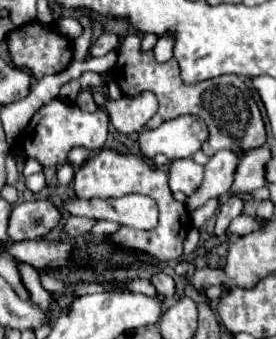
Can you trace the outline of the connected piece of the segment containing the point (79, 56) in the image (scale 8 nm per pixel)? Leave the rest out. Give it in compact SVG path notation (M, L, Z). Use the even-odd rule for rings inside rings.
M82 17L80 19L82 27L84 27L84 33L72 41L72 55L76 61L84 61L86 55L88 55L88 49L90 49L90 39L92 39L92 29L90 29L90 19L88 17Z

